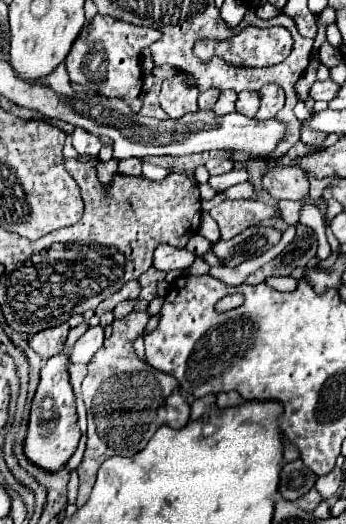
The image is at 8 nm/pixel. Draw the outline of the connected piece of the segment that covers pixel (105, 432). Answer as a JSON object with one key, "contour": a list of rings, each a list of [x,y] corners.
{"contour":[[[130,312],[128,316],[114,320],[110,338],[104,340],[102,348],[88,362],[88,376],[82,380],[82,400],[88,410],[88,444],[78,468],[78,508],[86,504],[96,482],[96,472],[104,460],[110,456],[134,456],[164,424],[170,428],[182,428],[188,424],[190,406],[180,394],[178,380],[142,362],[134,352],[134,340],[144,336],[148,320],[148,312]]]}

